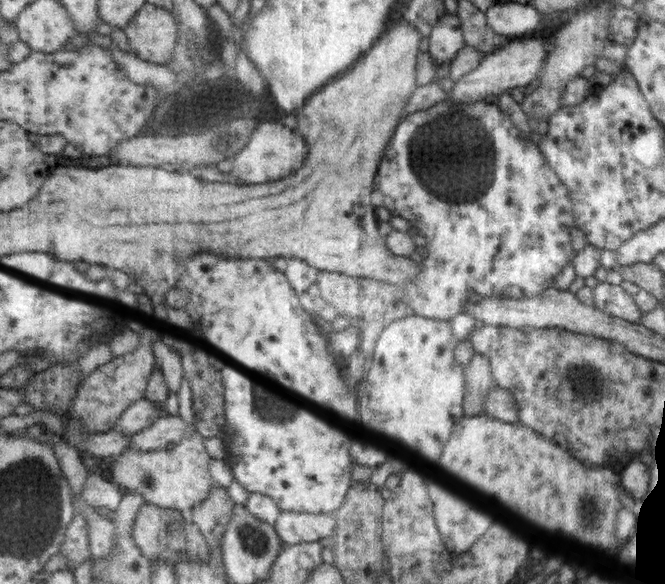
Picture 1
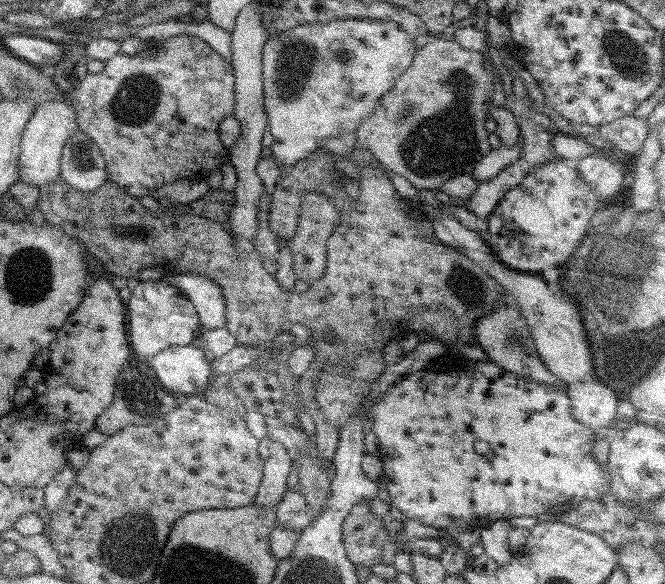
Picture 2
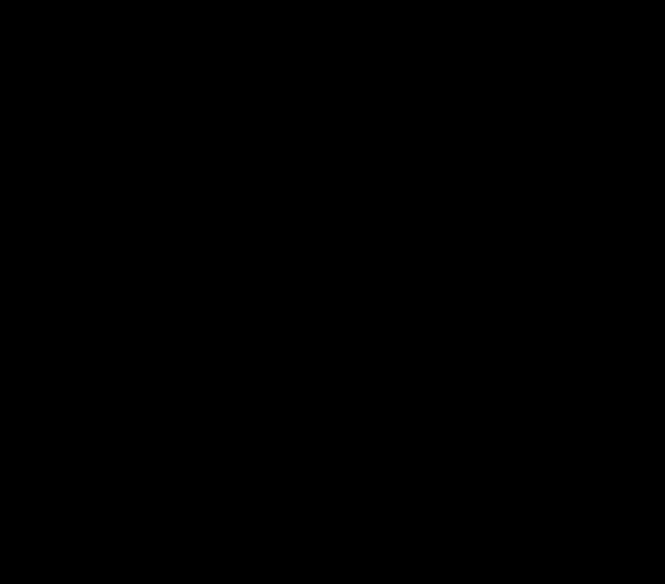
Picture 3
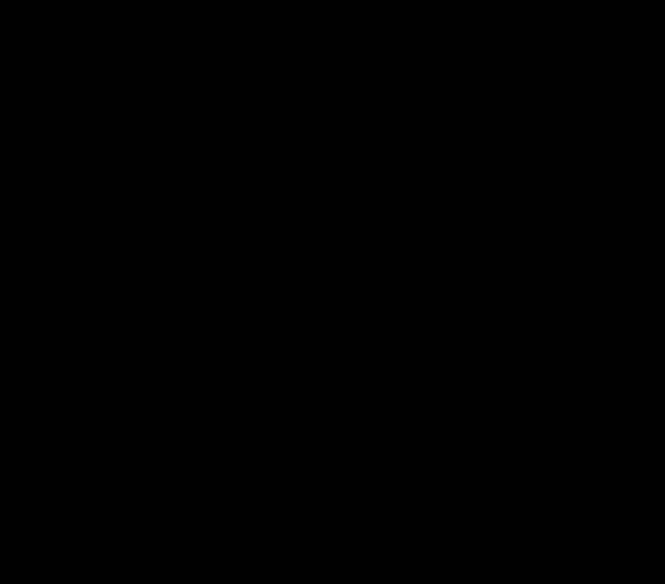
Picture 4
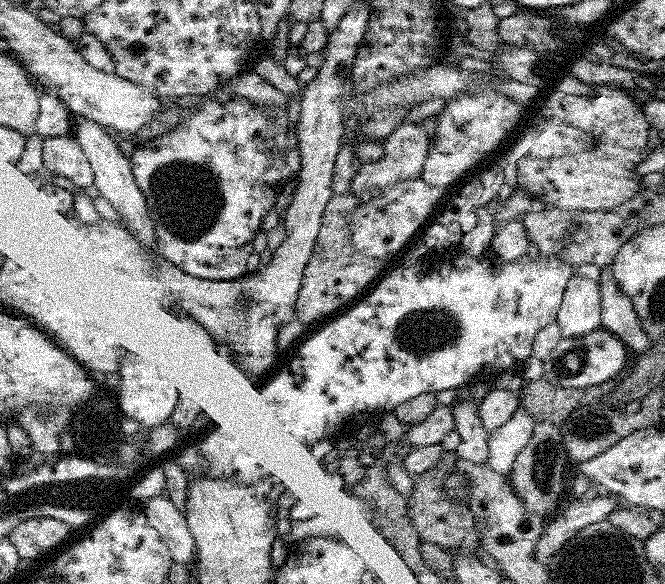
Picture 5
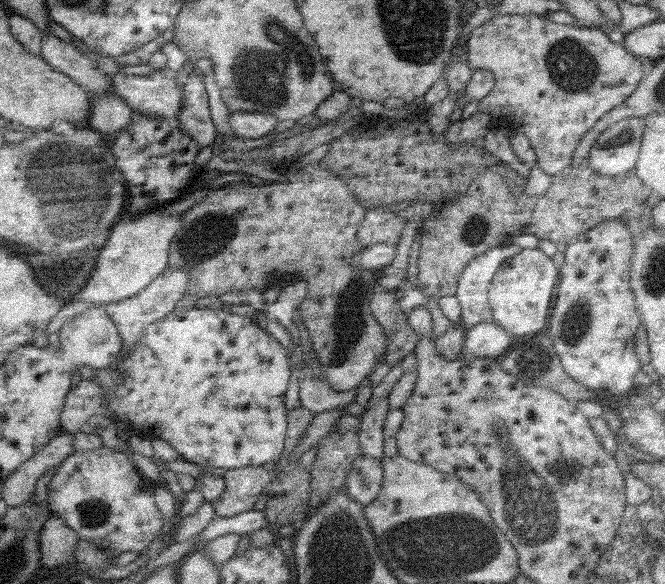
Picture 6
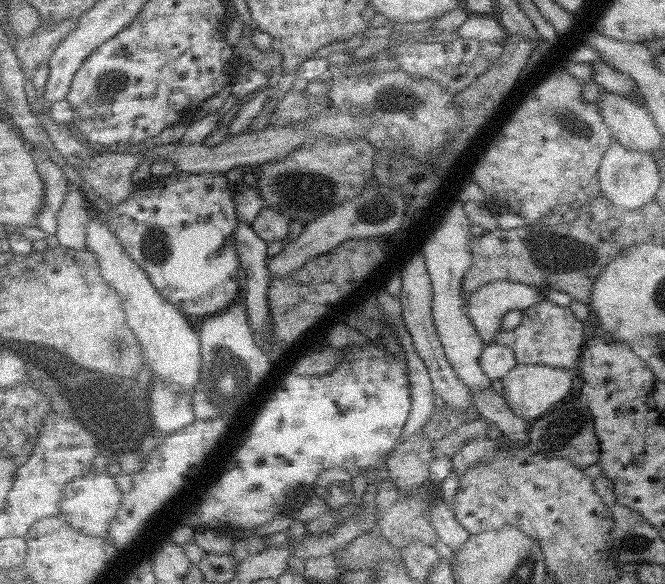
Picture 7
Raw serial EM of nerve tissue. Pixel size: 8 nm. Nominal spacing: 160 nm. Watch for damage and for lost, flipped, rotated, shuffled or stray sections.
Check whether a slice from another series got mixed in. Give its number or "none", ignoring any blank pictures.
none

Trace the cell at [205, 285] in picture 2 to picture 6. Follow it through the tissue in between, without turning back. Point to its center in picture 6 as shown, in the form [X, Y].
[474, 283]

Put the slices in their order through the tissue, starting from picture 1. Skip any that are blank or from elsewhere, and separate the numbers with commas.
1, 5, 7, 2, 6

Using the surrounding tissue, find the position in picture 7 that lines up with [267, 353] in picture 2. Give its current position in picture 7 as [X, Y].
[432, 374]

